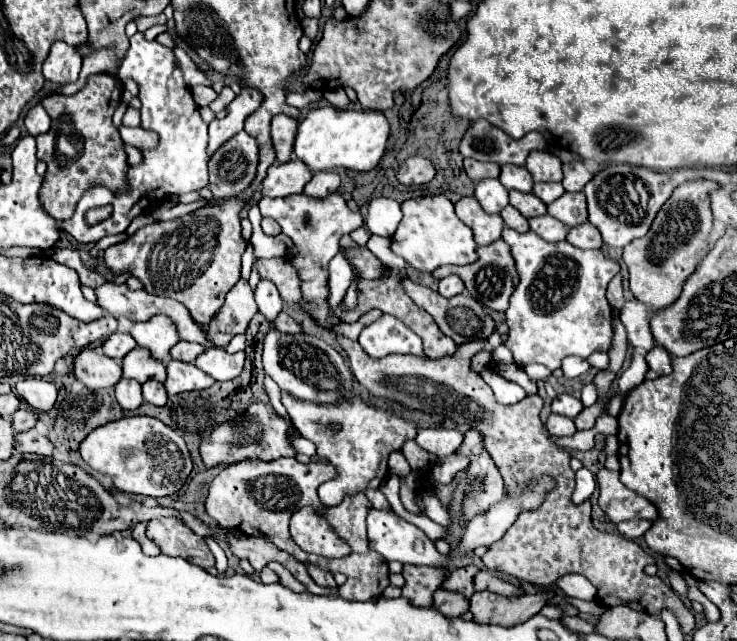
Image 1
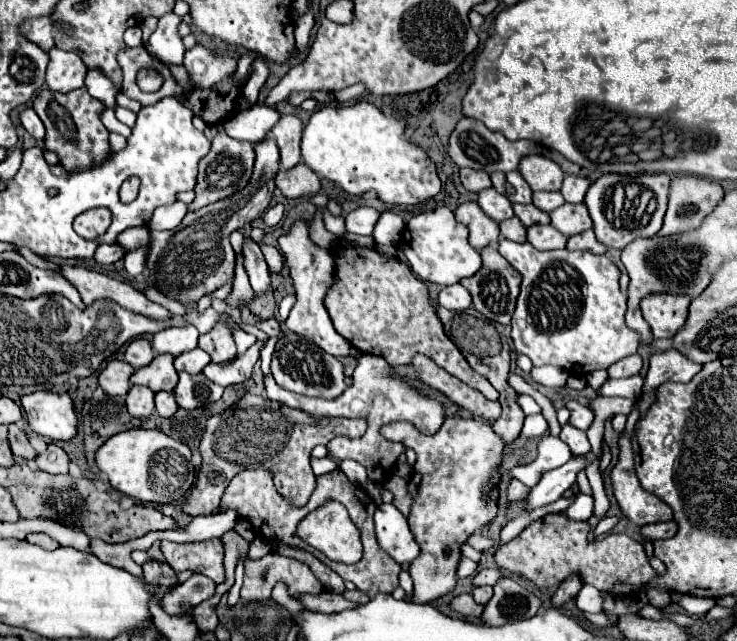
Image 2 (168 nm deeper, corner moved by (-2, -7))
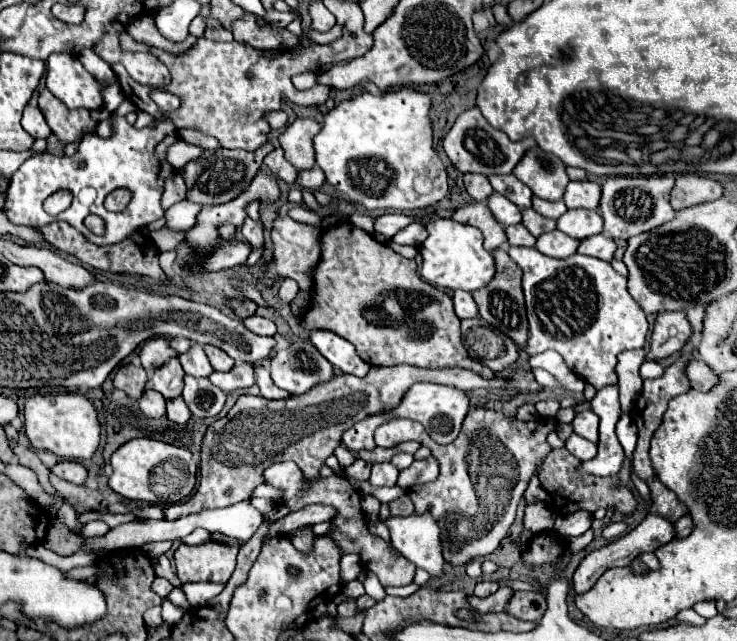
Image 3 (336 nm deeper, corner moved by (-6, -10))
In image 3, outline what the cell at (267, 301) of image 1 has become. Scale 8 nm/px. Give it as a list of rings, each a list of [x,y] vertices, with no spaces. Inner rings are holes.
[[[245,218],[245,224],[241,226],[241,232],[243,232],[245,240],[247,240],[255,250],[263,246],[263,222],[261,222],[261,220]]]

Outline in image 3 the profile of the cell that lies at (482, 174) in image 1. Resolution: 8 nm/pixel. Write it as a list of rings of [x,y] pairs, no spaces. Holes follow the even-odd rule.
[[[465,174],[465,188],[469,192],[469,196],[477,202],[485,202],[491,194],[493,194],[493,188],[487,180],[487,176],[483,174]]]

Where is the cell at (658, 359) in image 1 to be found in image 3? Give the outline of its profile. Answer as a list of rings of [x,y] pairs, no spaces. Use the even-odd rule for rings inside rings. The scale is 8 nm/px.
[[[691,360],[687,364],[687,376],[689,376],[691,388],[699,392],[709,392],[719,382],[719,374],[715,374],[703,360]]]

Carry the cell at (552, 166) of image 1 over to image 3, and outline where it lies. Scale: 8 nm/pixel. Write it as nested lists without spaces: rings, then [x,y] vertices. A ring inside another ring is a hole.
[[[533,146],[515,166],[513,174],[531,188],[531,192],[543,200],[561,200],[565,186],[569,184],[565,164],[555,154],[547,154]]]

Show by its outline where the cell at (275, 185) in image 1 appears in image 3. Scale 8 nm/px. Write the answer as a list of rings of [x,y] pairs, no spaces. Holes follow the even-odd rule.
[[[319,166],[299,172],[299,178],[297,178],[297,184],[307,190],[317,190],[317,188],[321,188],[323,182],[325,182],[325,174],[323,174],[323,170],[319,170]]]

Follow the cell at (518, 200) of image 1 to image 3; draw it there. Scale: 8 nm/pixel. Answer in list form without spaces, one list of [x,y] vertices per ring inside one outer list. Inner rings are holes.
[[[525,208],[523,210],[523,226],[533,234],[533,236],[541,236],[545,232],[555,230],[555,220],[549,220],[541,214],[537,214],[533,208]]]

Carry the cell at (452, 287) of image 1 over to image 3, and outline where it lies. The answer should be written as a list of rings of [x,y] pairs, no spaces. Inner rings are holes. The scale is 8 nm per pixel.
[[[457,290],[455,296],[453,296],[453,302],[455,302],[455,314],[463,320],[463,318],[475,318],[479,314],[477,310],[477,304],[473,300],[473,296],[469,292],[463,292],[463,290]]]

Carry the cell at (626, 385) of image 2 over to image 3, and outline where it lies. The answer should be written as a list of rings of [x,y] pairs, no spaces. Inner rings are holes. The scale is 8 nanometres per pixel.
[[[645,362],[641,366],[641,376],[643,378],[659,378],[659,376],[663,376],[663,372],[665,372],[665,368],[659,362]]]

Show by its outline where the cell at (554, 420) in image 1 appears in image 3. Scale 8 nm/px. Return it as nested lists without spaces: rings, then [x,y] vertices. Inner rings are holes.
[[[571,434],[571,436],[567,438],[567,450],[569,450],[575,458],[579,458],[581,462],[587,462],[587,460],[593,460],[593,458],[595,458],[595,454],[597,454],[597,444],[587,442],[585,438],[581,438],[581,436],[577,436],[577,434]]]

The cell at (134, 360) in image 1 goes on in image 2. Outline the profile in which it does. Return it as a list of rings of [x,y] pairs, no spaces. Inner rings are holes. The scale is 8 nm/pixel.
[[[157,355],[149,365],[131,375],[133,385],[145,385],[151,391],[173,391],[177,385],[177,371],[171,355]]]

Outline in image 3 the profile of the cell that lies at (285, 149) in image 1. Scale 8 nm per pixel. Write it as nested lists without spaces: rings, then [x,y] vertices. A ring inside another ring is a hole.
[[[297,118],[281,134],[281,148],[285,150],[285,158],[297,170],[313,168],[313,164],[315,164],[313,138],[319,130],[321,130],[319,122],[315,122],[311,118]]]

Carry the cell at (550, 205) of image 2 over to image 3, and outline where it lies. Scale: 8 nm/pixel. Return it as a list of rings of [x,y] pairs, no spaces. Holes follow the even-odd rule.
[[[533,198],[533,210],[539,212],[541,216],[547,216],[547,218],[553,218],[557,220],[561,214],[567,212],[567,206],[563,200],[557,200],[557,202],[549,202],[549,200],[543,200],[543,198]]]

